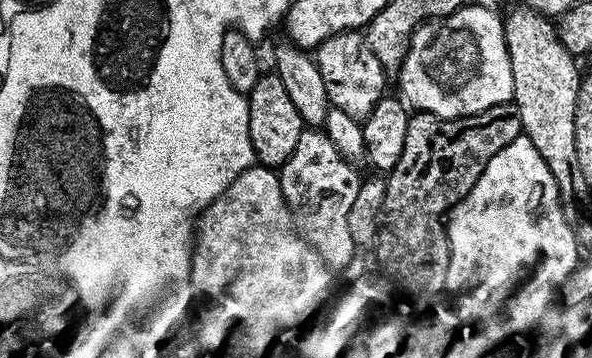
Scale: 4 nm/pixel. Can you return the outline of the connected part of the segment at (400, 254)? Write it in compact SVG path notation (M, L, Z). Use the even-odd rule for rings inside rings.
M513 102L492 105L492 109L463 119L445 119L427 111L411 114L400 161L385 176L384 227L390 230L390 235L383 237L383 247L378 251L381 270L399 288L402 286L408 294L429 301L437 300L442 294L450 260L448 216L472 185L476 185L488 161L504 145L512 145L520 134L522 122Z

